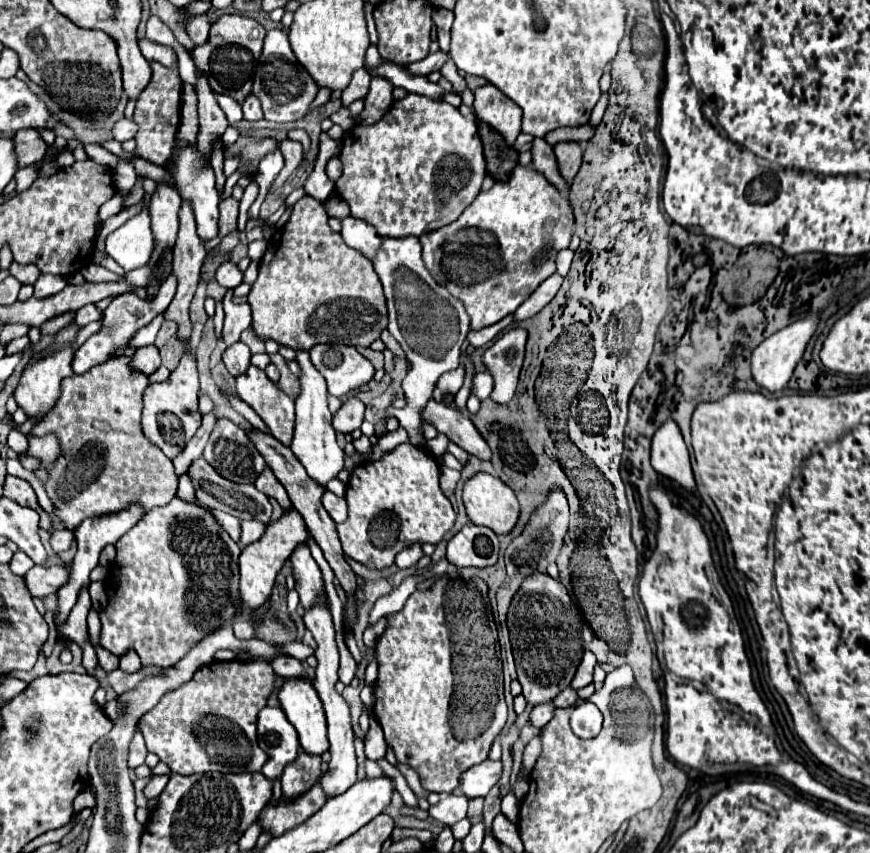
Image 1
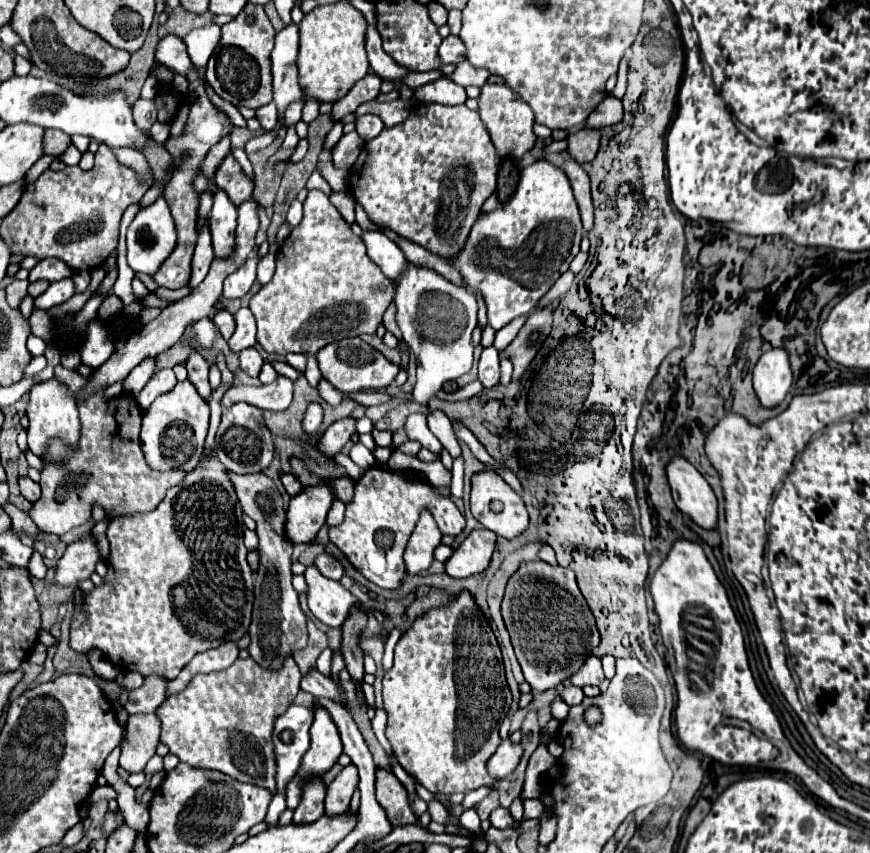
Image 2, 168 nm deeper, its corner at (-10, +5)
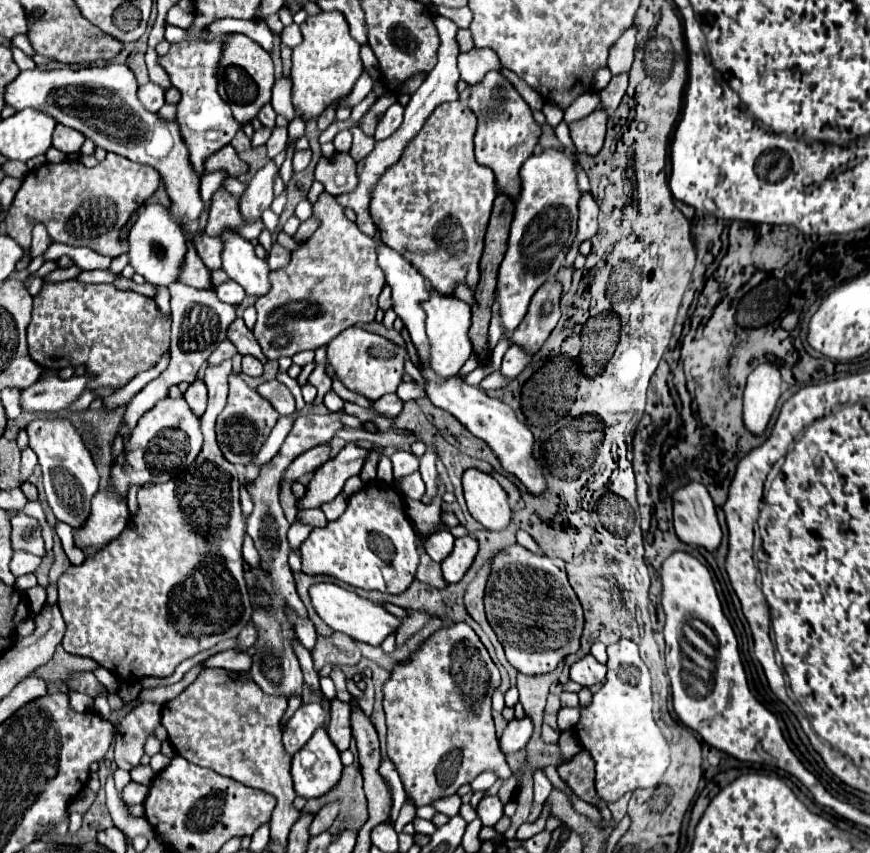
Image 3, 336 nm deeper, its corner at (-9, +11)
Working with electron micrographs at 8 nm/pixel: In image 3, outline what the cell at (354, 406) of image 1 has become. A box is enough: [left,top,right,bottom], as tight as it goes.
[283,443,331,483]

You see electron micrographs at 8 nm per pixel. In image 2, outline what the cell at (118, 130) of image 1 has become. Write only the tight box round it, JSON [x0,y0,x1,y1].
[132,99,156,131]

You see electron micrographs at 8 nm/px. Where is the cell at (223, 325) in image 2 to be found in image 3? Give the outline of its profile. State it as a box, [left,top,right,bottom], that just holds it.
[227,317,267,364]

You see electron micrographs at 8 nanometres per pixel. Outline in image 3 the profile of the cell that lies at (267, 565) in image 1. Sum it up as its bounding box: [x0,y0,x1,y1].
[297,443,367,509]

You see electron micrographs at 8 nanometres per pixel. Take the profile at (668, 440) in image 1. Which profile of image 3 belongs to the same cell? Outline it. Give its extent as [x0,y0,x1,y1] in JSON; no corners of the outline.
[673,481,721,551]

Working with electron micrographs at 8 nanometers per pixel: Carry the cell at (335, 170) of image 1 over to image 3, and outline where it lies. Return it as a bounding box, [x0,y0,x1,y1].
[333,131,351,153]

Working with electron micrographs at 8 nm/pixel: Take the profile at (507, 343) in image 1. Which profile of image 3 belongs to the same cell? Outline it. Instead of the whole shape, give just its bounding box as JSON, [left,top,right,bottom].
[511,281,561,355]

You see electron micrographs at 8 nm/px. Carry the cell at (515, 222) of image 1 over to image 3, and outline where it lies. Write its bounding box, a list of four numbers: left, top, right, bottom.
[495,149,581,335]

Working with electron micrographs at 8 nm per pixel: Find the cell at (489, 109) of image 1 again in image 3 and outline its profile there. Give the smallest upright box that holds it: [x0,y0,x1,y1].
[469,71,541,197]

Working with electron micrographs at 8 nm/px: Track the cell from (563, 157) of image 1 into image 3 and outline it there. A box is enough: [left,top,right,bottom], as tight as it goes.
[569,109,607,155]

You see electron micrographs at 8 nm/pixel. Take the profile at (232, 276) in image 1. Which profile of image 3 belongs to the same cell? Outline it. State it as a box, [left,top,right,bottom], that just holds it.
[215,279,245,305]

